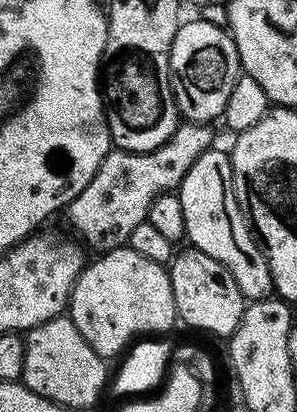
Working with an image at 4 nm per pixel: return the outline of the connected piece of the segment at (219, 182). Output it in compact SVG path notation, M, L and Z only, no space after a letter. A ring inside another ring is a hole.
M225 150L205 151L192 165L177 189L180 209L186 226L185 238L190 239L189 246L196 251L208 253L240 285L240 293L250 301L267 298L274 291L274 278L266 260L265 250L254 237L250 220L238 203L234 192L234 174L229 154Z

